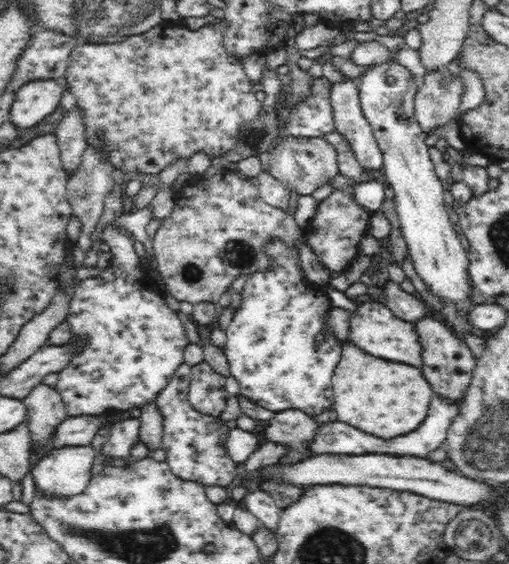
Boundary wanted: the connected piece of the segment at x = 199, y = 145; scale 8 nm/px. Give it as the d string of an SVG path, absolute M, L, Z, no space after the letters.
M215 18L211 23L200 27L200 29L189 29L185 27L165 27L161 23L148 33L133 34L125 41L112 44L85 44L79 43L73 49L68 59L68 69L63 77L68 86L68 92L74 96L75 107L84 112L84 135L85 137L96 137L96 133L104 133L104 145L112 149L112 165L119 169L126 177L136 180L138 175L145 177L156 177L161 175L167 167L181 159L188 159L198 152L208 155L209 159L225 156L238 141L240 128L245 123L256 119L261 113L262 103L256 98L252 90L253 81L244 72L244 66L240 61L234 59L225 48L224 42L225 21L223 18Z

